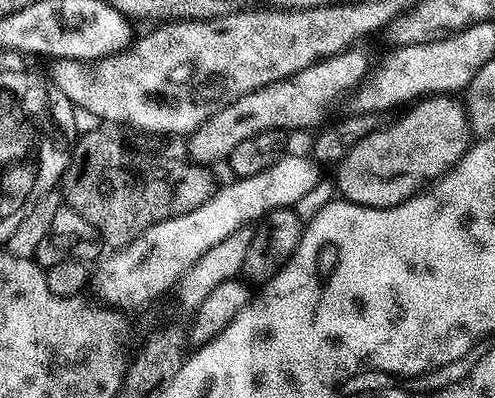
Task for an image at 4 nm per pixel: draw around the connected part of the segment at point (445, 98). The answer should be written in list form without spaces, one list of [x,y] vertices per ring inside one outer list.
[[[445,93],[422,98],[393,124],[363,137],[336,164],[340,198],[364,207],[394,207],[413,198],[426,179],[437,179],[453,168],[471,146],[465,108]]]

